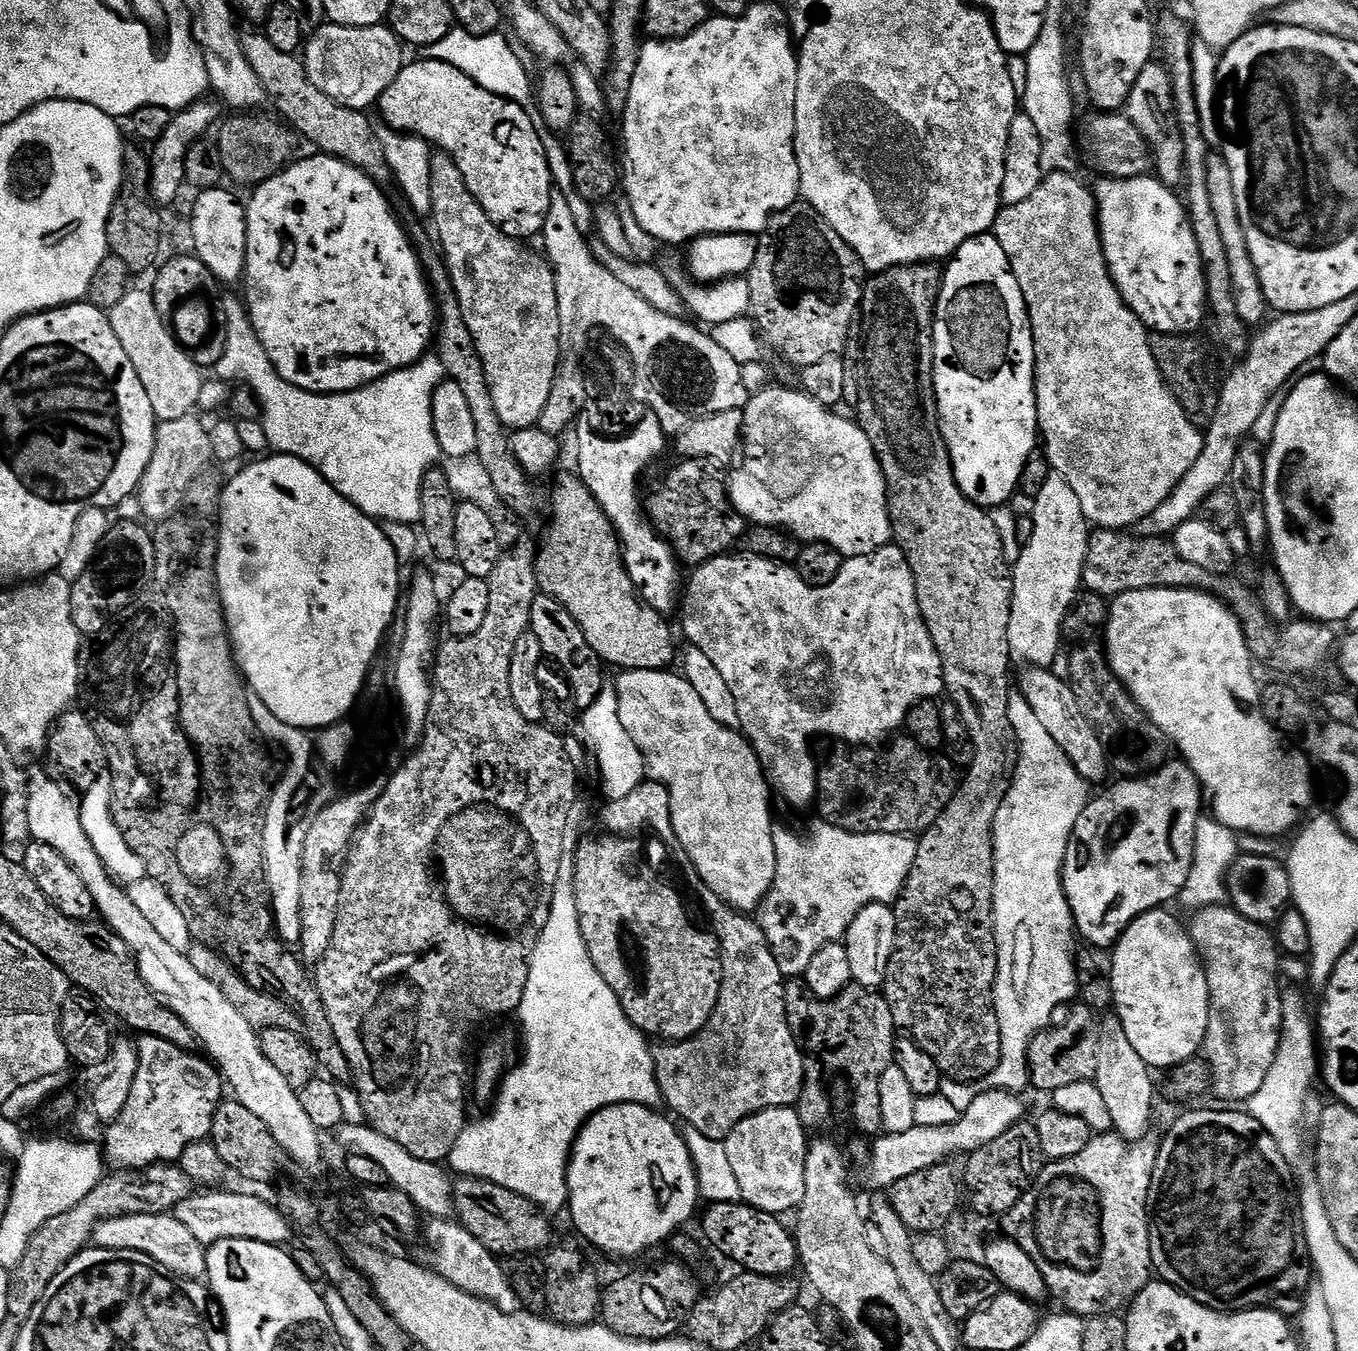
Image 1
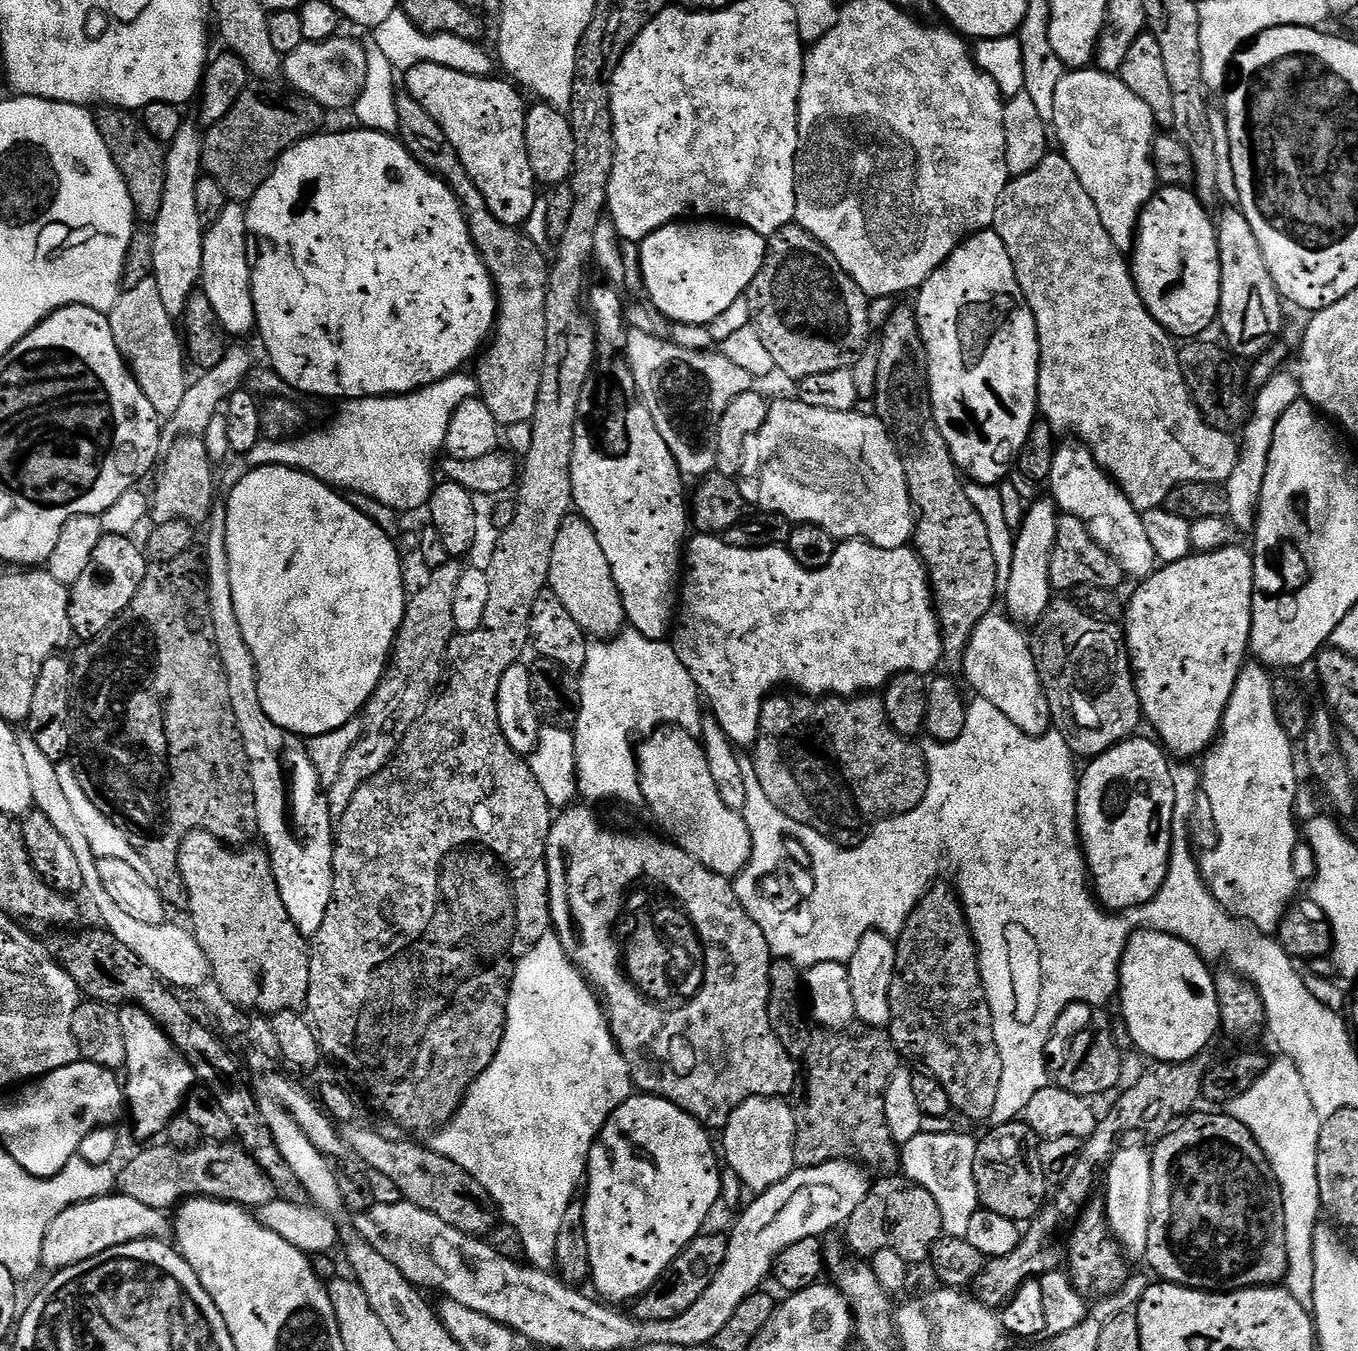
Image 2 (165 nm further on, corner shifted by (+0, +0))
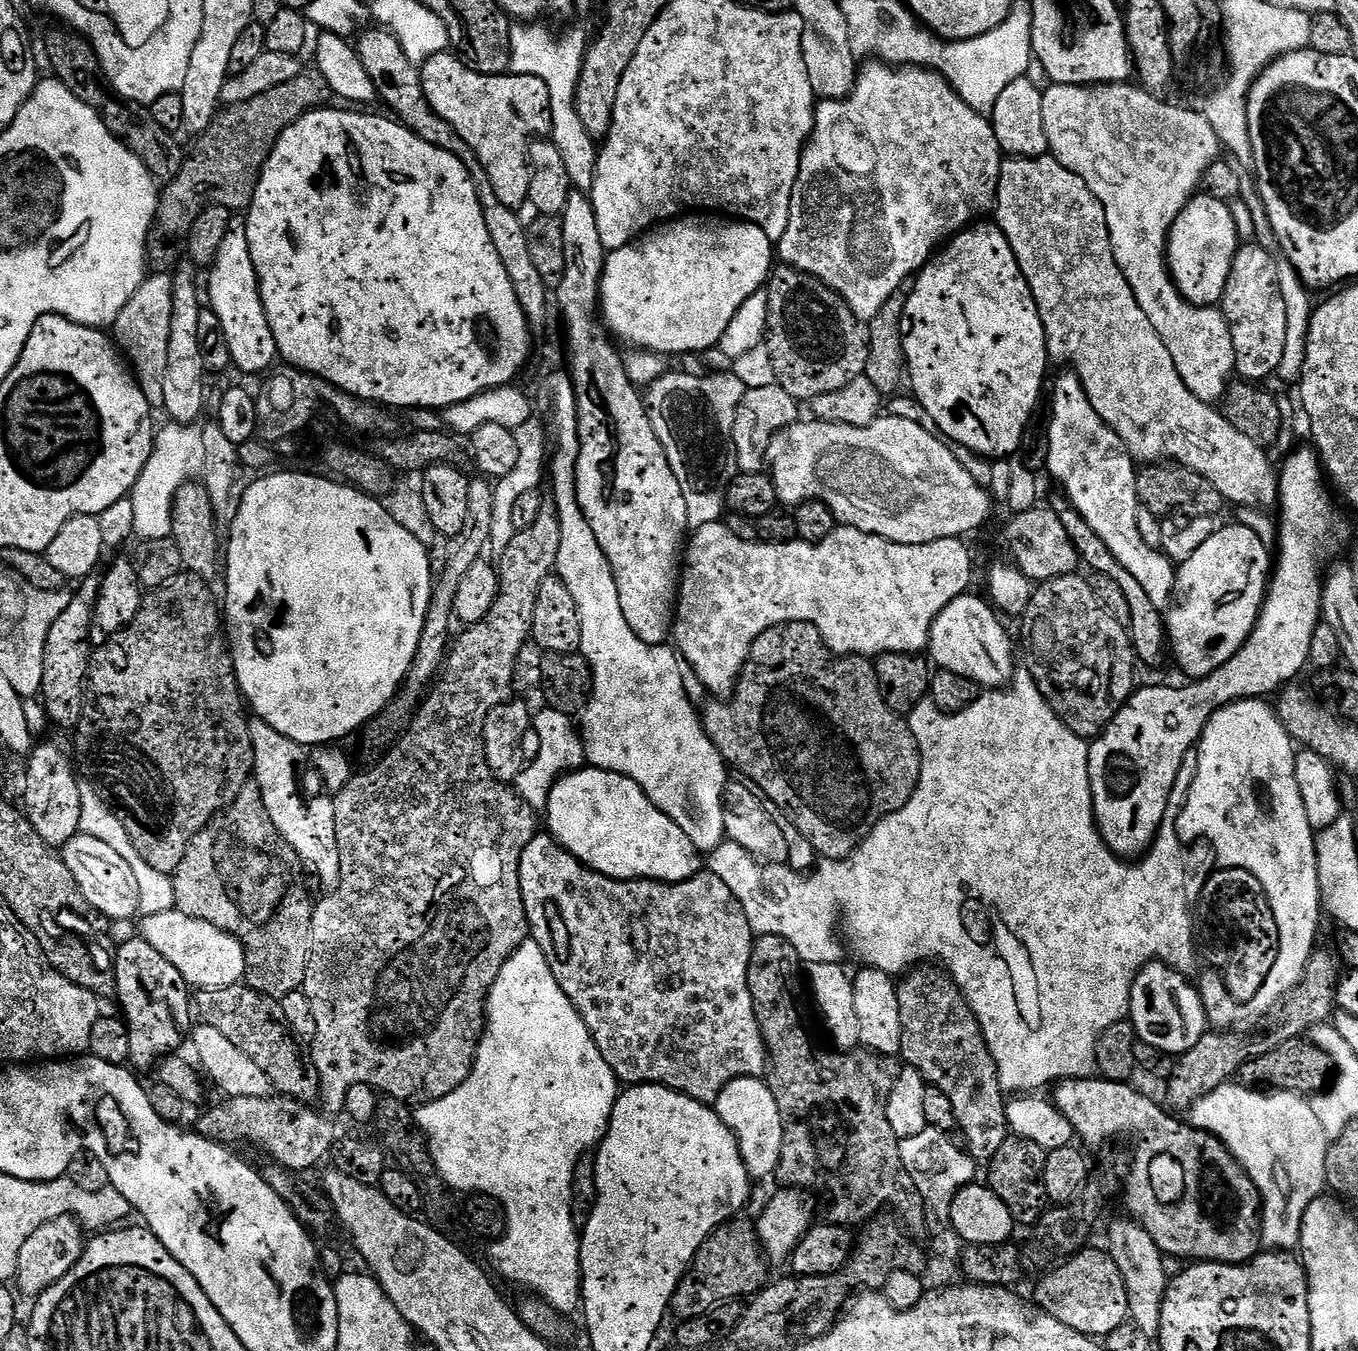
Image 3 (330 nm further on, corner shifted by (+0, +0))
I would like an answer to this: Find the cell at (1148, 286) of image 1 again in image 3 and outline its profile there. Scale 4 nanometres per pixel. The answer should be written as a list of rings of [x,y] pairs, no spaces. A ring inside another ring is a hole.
[[[1207,194],[1193,196],[1168,232],[1166,253],[1168,272],[1185,300],[1200,308],[1211,308],[1223,301],[1237,247],[1238,237],[1229,205]]]

